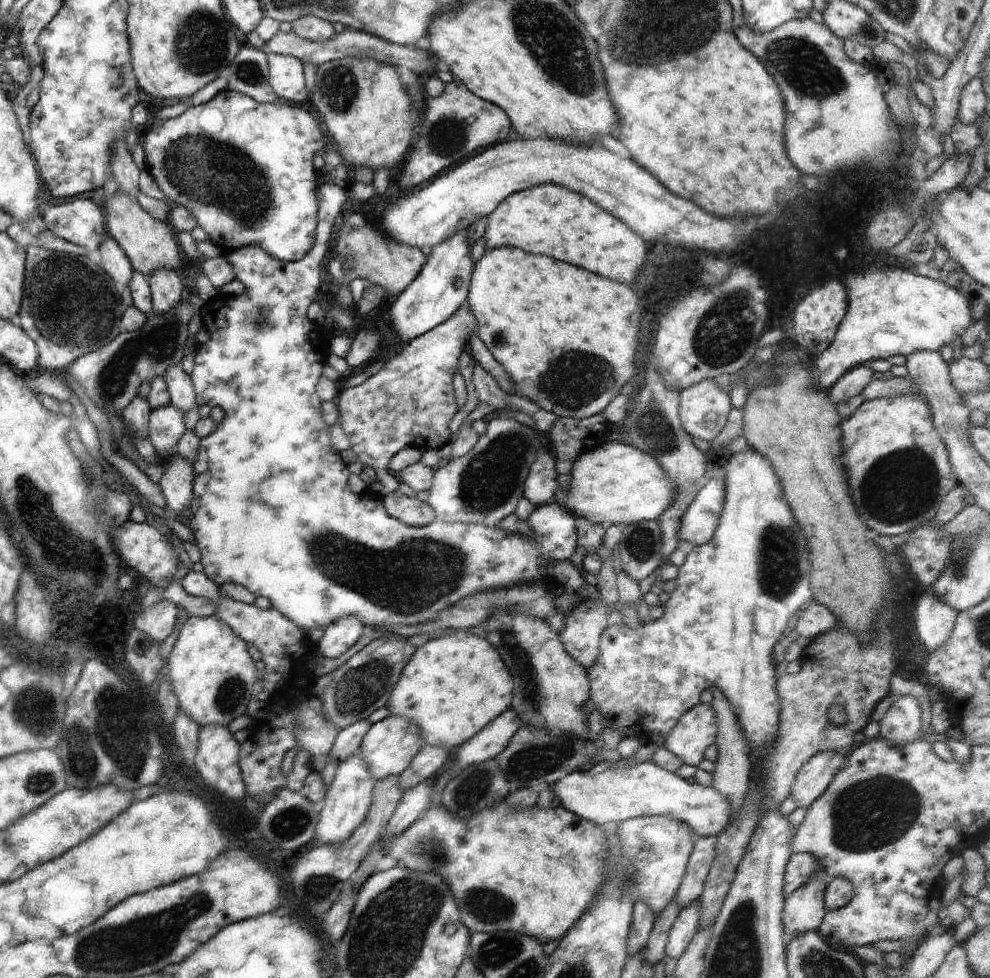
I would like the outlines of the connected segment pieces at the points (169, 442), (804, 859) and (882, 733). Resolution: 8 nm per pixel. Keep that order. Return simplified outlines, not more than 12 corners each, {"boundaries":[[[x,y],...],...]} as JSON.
{"boundaries":[[[174,405],[150,412],[147,437],[158,456],[176,453],[184,413]],[[793,852],[784,894],[804,886],[819,868],[813,854]],[[899,696],[879,721],[893,746],[920,738],[920,705]]]}

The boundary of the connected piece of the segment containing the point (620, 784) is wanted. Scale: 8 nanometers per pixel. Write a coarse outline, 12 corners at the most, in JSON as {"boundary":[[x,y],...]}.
{"boundary":[[652,762],[576,770],[550,788],[607,828],[662,815],[697,837],[728,826],[730,802]]}

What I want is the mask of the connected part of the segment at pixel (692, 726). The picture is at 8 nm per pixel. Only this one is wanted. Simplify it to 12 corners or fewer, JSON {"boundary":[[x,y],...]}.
{"boundary":[[699,702],[682,715],[663,746],[698,766],[718,734],[714,708]]}

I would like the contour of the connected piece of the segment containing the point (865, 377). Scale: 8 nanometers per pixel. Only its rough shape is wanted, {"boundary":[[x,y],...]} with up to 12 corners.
{"boundary":[[870,362],[854,366],[829,389],[837,404],[872,382]]}

